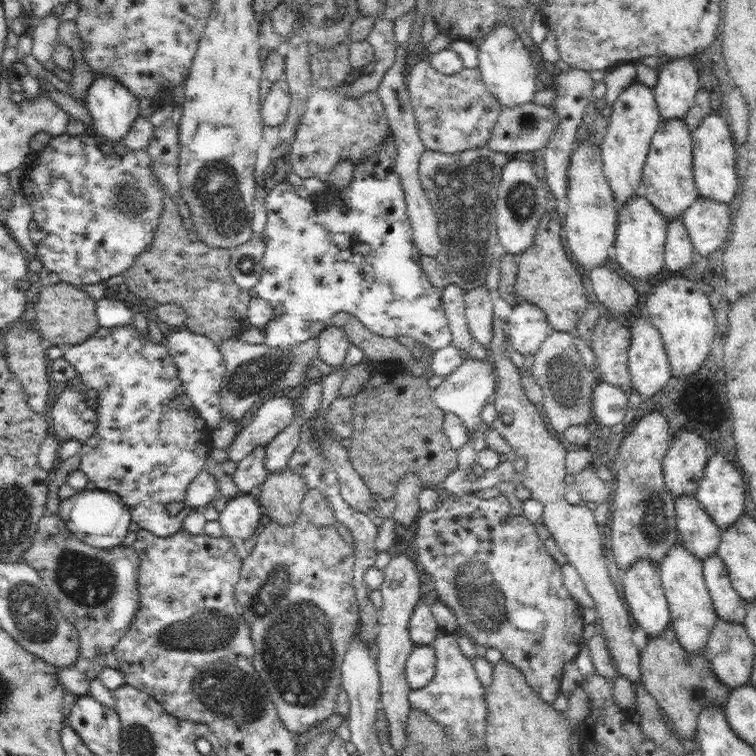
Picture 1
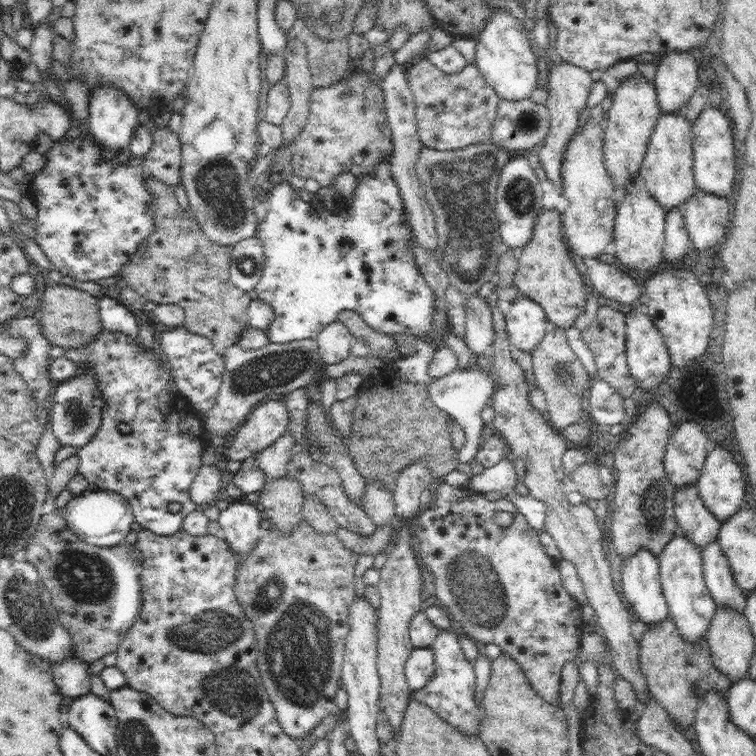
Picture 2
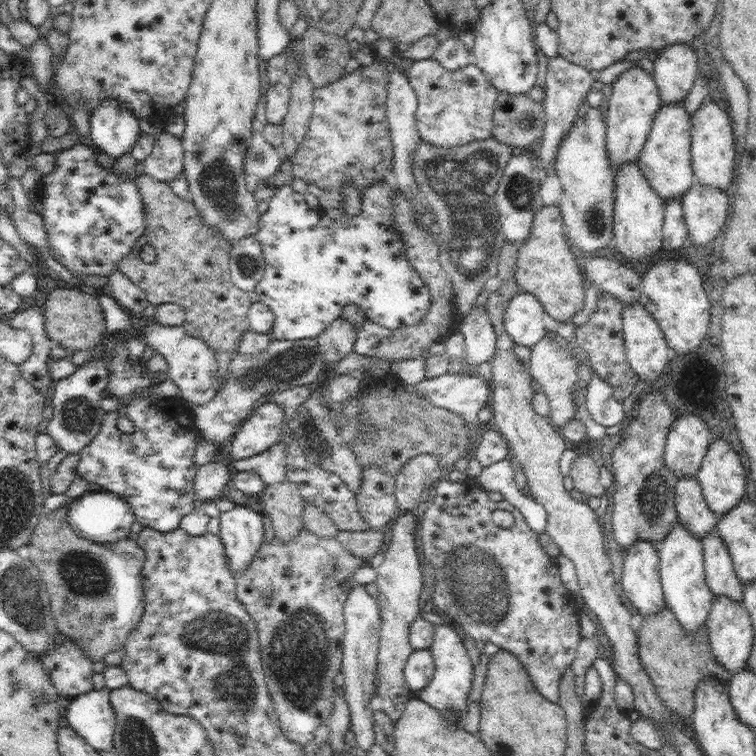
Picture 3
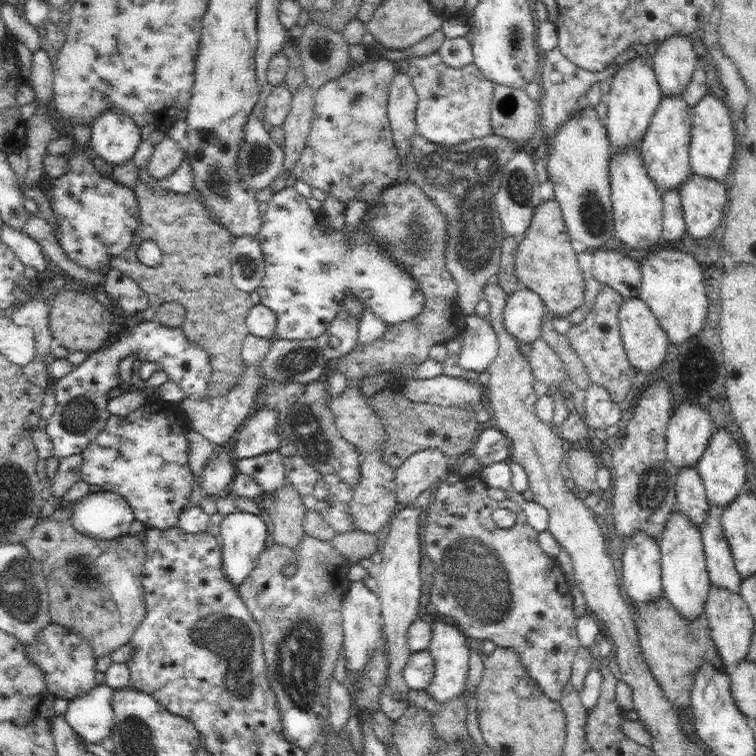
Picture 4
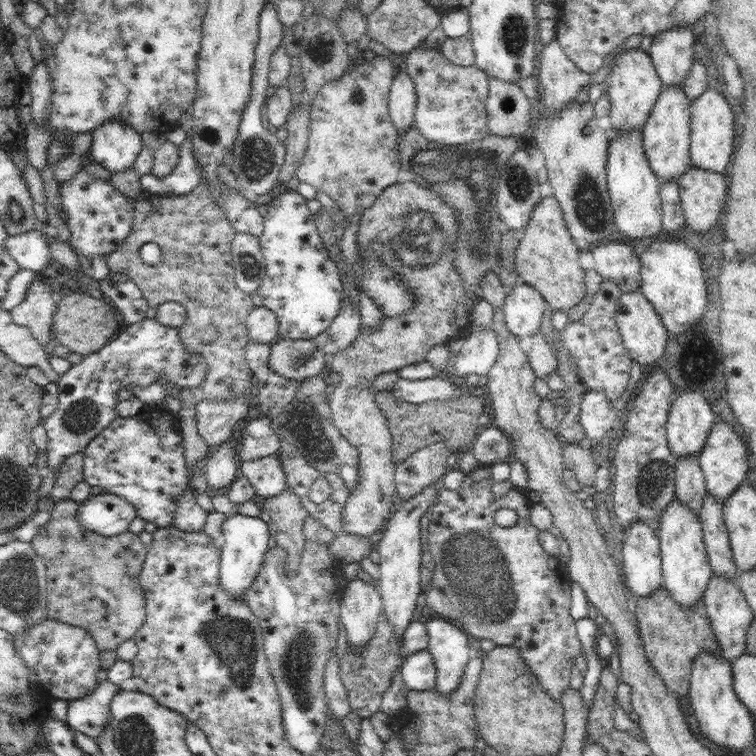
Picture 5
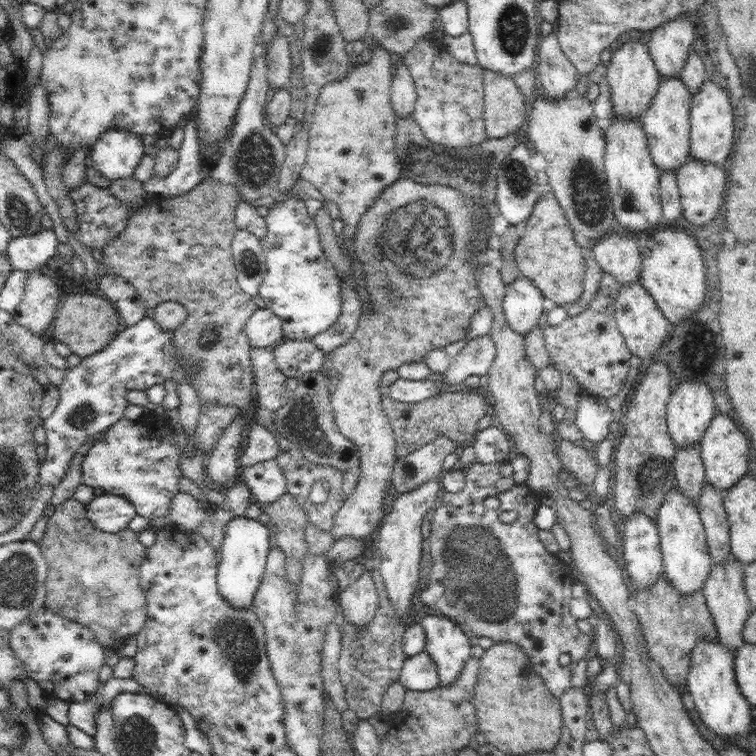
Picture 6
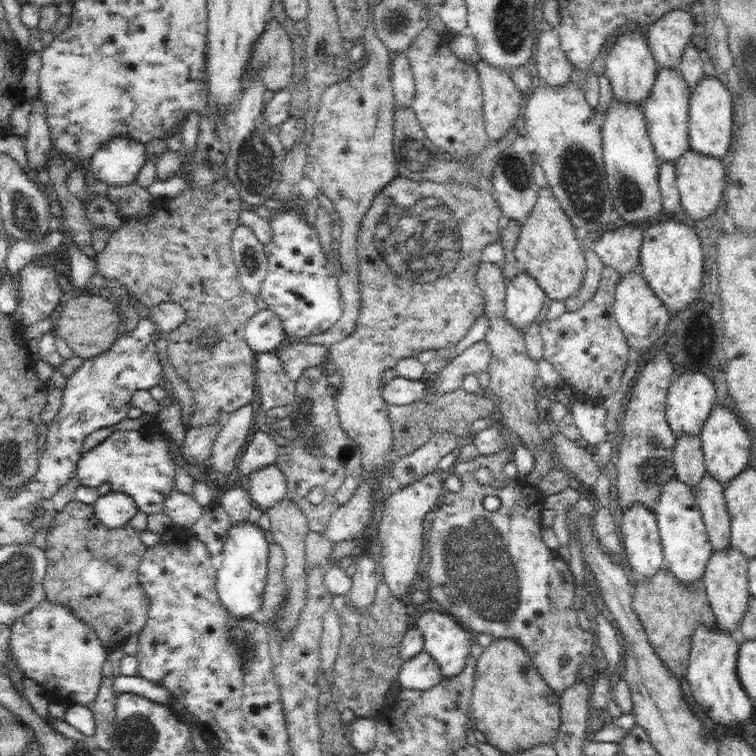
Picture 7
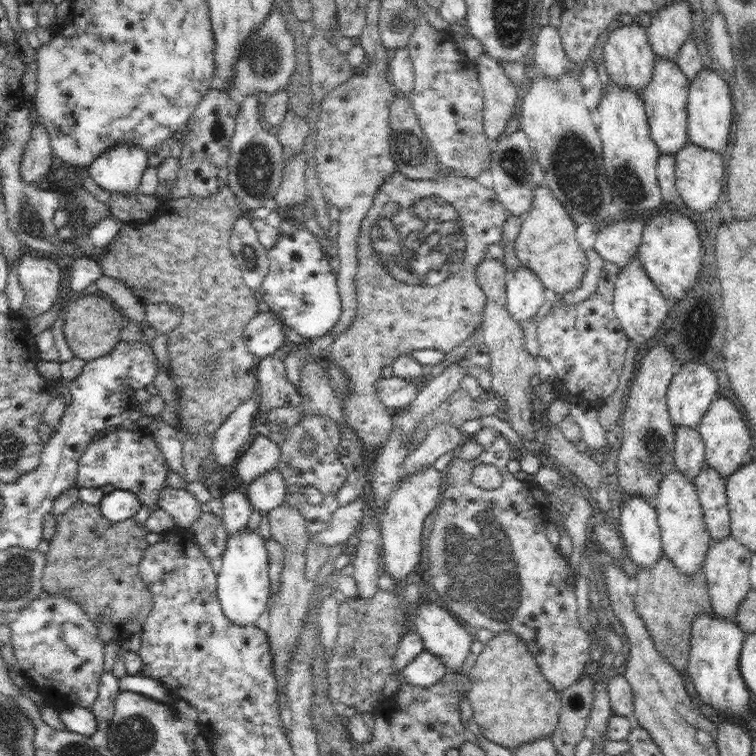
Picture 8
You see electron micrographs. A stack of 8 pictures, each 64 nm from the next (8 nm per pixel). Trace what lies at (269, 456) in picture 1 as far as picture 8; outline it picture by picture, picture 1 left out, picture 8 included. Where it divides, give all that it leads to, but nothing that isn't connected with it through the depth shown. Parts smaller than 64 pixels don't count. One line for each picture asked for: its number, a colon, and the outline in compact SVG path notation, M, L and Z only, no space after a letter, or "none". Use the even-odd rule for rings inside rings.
2: M283 434L277 442L273 442L269 448L255 456L255 464L265 474L267 482L279 480L287 474L287 462L291 458L293 448L293 438L289 434Z
3: M281 440L273 448L257 454L257 456L249 456L239 462L231 462L233 474L235 472L253 472L253 474L261 476L265 488L287 482L285 466L287 466L287 456L285 456L285 444Z
4: M279 450L269 452L265 456L253 456L253 458L239 460L235 462L235 470L239 474L247 474L249 478L253 478L261 486L263 494L275 494L279 488L283 488L283 484L287 484Z
5: M277 454L239 464L239 476L247 478L247 482L255 488L255 494L265 500L277 498L287 488L287 478Z
6: M267 460L265 464L253 464L249 468L243 468L239 480L249 486L249 492L253 494L253 502L261 502L265 506L273 504L287 492L285 476L275 460Z
7: M269 464L269 468L259 468L249 476L247 492L253 502L253 508L259 508L265 512L277 506L285 498L287 482L281 470L275 464Z
8: M275 468L271 472L261 474L247 486L247 500L259 514L269 514L273 508L279 508L283 502L287 502L285 492L285 480L281 472Z

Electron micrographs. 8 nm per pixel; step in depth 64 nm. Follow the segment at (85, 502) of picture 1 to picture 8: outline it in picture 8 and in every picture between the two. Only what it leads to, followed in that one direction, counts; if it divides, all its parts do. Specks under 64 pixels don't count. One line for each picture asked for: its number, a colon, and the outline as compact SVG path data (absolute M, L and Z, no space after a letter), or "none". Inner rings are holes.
2: M81 492L81 496L71 496L71 500L61 510L65 514L69 530L85 544L95 548L113 548L125 540L125 534L131 532L129 526L135 522L133 508L127 504L125 496L115 492Z
3: M85 492L83 496L69 500L69 524L77 532L77 536L83 536L91 542L105 542L105 544L115 544L117 540L127 538L129 526L135 522L133 508L125 502L125 498L113 494L113 492Z
4: M89 492L73 506L75 530L93 538L125 536L129 534L129 524L133 520L133 508L115 492Z
5: M113 494L89 496L79 508L81 524L101 536L119 536L135 516L133 504Z
6: M121 494L95 496L87 504L87 518L103 532L121 532L135 514L135 506Z
7: M107 492L105 496L97 498L93 508L95 508L95 516L107 528L121 528L139 512L131 494L125 492Z
8: M117 488L109 494L105 494L97 506L101 508L105 518L109 518L111 522L121 522L121 520L133 518L135 512L141 508L141 502L131 490Z

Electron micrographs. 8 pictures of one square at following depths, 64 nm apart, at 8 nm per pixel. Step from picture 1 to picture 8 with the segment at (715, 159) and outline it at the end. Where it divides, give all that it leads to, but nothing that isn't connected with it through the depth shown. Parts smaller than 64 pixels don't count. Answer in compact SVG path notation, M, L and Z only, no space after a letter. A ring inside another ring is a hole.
M703 68L695 78L689 82L687 90L687 136L689 142L693 142L699 148L715 150L719 154L725 152L727 140L729 140L729 126L731 126L731 100L729 90L723 78L715 70Z

